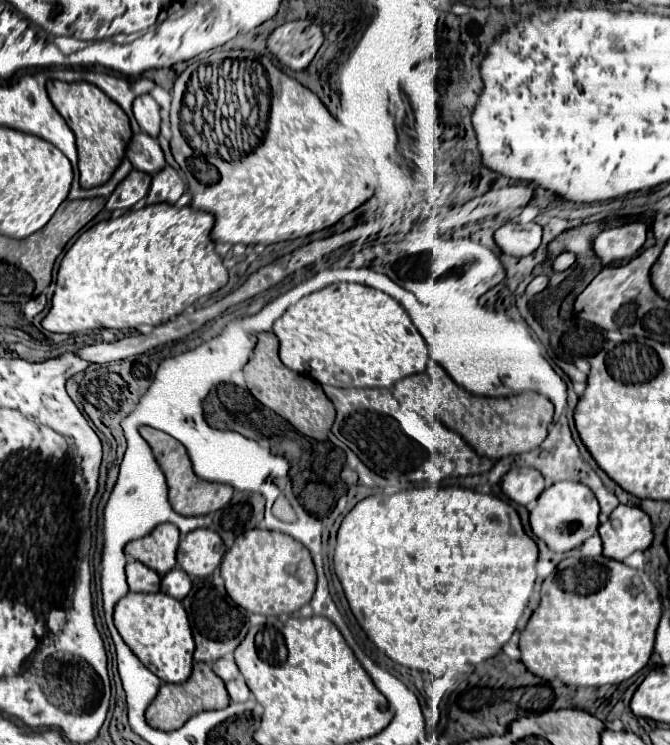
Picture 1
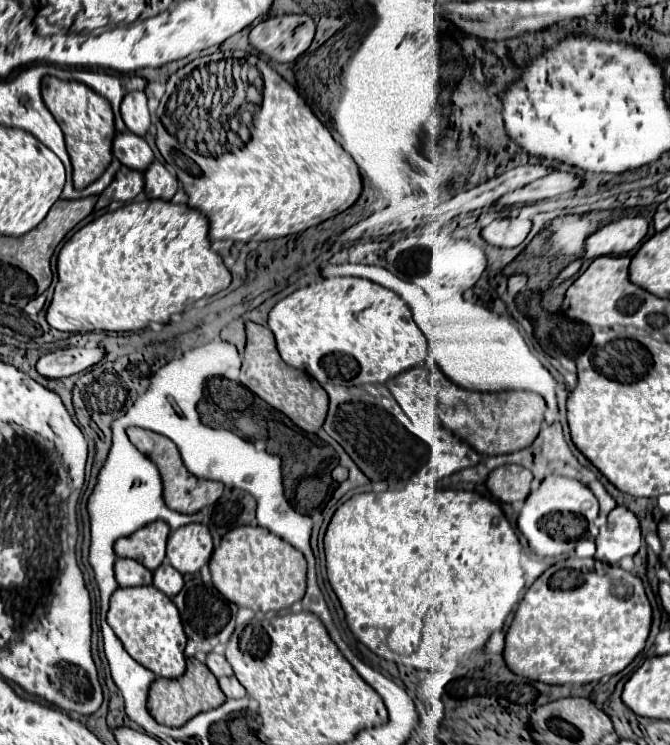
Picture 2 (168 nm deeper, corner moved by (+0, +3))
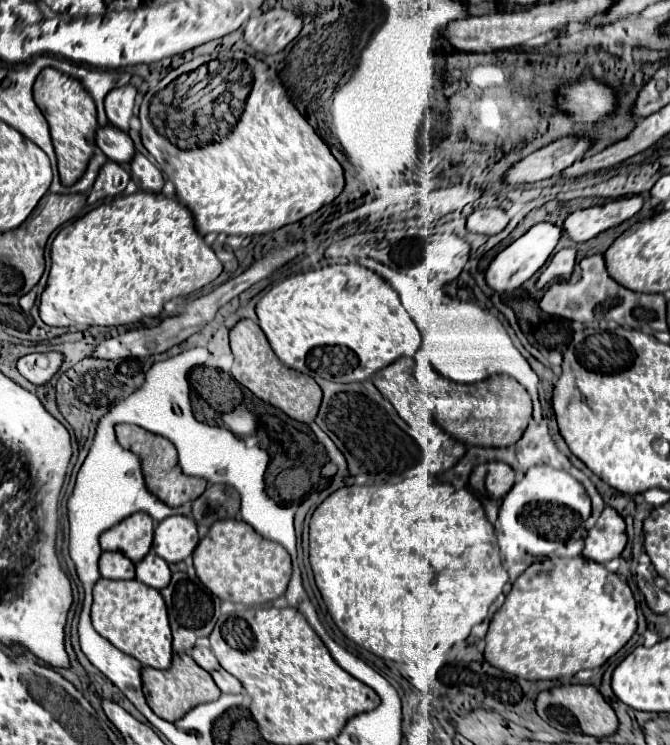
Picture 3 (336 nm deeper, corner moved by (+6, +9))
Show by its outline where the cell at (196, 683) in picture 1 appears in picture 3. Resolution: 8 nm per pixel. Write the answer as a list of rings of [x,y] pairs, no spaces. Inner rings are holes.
[[[173,655],[173,663],[169,669],[153,669],[153,667],[143,667],[141,669],[141,679],[143,679],[143,689],[149,707],[153,709],[155,715],[159,715],[165,721],[177,721],[181,719],[187,711],[201,703],[215,701],[221,691],[215,687],[215,681],[207,671],[203,671],[189,655]]]

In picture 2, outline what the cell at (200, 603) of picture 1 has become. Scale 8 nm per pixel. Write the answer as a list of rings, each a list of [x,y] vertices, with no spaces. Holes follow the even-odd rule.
[[[199,573],[185,581],[185,587],[173,597],[173,603],[177,605],[177,609],[181,613],[181,621],[183,621],[187,639],[189,639],[187,647],[185,647],[187,657],[193,657],[197,653],[209,653],[217,645],[225,645],[229,641],[229,637],[233,635],[235,619],[233,619],[229,601],[213,585],[209,585],[205,579],[201,579]]]

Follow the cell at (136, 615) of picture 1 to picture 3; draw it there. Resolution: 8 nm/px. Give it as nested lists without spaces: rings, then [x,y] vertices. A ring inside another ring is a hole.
[[[99,579],[93,587],[91,623],[101,637],[105,637],[123,653],[135,657],[139,663],[155,669],[167,669],[171,665],[173,653],[167,607],[157,589],[137,579],[131,581]]]

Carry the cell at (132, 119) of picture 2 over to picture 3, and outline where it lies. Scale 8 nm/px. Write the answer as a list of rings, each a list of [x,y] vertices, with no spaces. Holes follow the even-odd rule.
[[[125,85],[125,87],[117,87],[115,91],[109,91],[105,97],[107,119],[121,131],[129,131],[129,119],[133,115],[135,95],[137,89],[133,85]]]

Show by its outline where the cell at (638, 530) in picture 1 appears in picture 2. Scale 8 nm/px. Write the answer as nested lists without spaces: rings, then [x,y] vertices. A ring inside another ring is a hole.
[[[615,507],[607,525],[599,529],[595,559],[617,565],[625,555],[635,555],[641,547],[639,519],[627,507]]]

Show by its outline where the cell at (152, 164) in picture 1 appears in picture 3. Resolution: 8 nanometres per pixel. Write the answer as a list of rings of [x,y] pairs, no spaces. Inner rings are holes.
[[[113,125],[99,127],[95,141],[97,141],[97,147],[107,155],[107,159],[111,159],[119,165],[125,165],[133,159],[135,147],[133,147],[131,137]]]

